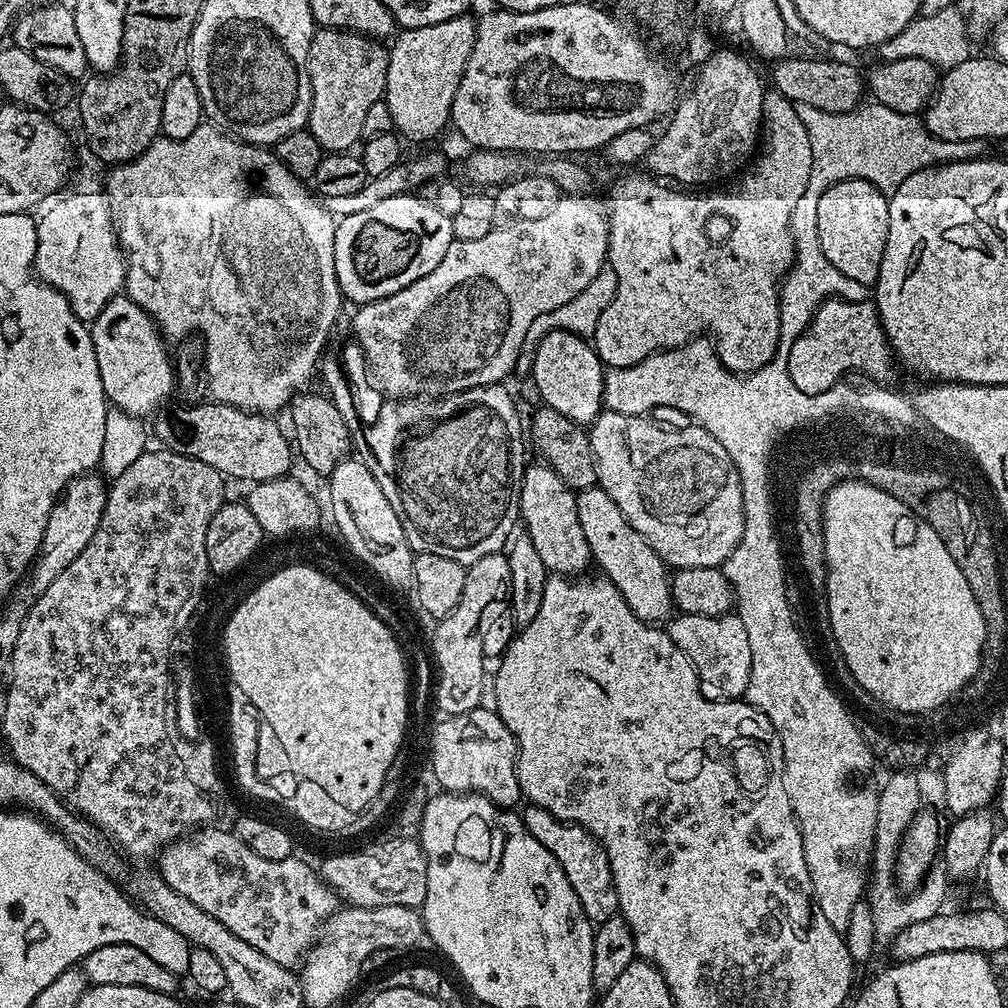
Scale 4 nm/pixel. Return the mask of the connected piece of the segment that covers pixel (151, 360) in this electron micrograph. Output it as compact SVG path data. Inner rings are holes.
M121 294L115 296L110 302L106 302L106 306L102 310L102 314L98 314L96 320L91 321L90 331L92 333L92 341L94 342L94 354L98 358L98 374L102 374L102 390L104 395L108 397L108 402L111 407L121 408L126 410L126 414L131 416L137 416L139 418L148 418L148 415L167 398L168 395L173 395L174 392L174 364L170 359L170 352L168 352L164 347L166 347L166 341L160 334L159 328L156 327L156 323L152 321L150 317L146 314L146 310L142 306L138 306L133 300L126 294Z

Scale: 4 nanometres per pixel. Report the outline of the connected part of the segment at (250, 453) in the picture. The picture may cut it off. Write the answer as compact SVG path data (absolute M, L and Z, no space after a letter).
M220 401L200 407L200 416L194 420L196 433L179 444L179 451L214 466L221 475L247 482L278 480L289 475L294 460L294 448L289 437L275 424L273 417L259 412L247 412Z

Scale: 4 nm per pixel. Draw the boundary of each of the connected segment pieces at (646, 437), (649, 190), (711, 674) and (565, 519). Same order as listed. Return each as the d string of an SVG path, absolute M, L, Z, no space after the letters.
M607 410L601 411L600 415L592 421L587 429L589 442L591 442L593 448L594 462L597 466L596 484L603 492L610 494L610 498L614 498L614 502L618 502L618 510L622 510L626 522L630 522L630 526L634 526L634 530L638 530L638 534L642 534L642 538L646 538L646 542L663 558L669 569L720 568L734 554L734 550L740 545L740 539L744 533L742 478L740 477L740 471L736 469L735 462L730 458L730 454L726 454L726 446L722 446L722 442L715 440L705 428L699 426L688 427L692 428L672 428L665 436L656 436L655 422L647 420L644 416L609 412Z
M768 90L764 93L764 118L762 121L762 139L758 144L758 151L754 159L739 173L737 184L729 186L725 192L716 190L680 190L671 192L663 188L651 175L628 176L625 180L616 180L612 184L612 197L606 200L606 215L608 217L608 258L612 272L616 276L616 293L614 298L600 312L596 329L590 340L594 345L600 363L609 369L629 368L642 362L653 352L663 352L665 348L680 348L697 334L707 334L714 341L716 355L726 368L733 369L741 374L757 372L766 363L764 356L764 332L760 328L748 328L748 316L760 316L764 308L772 310L780 307L780 285L785 276L792 270L796 258L796 240L792 237L792 215L794 206L802 194L806 194L806 186L810 182L812 173L812 147L810 134L804 125L801 109L788 100L781 92Z
M680 614L667 625L670 639L690 658L700 680L702 694L708 700L739 700L750 682L750 638L739 615L689 616Z
M529 463L520 480L520 520L523 531L530 542L534 542L549 573L563 574L569 578L579 577L587 573L584 571L588 564L590 568L593 558L586 534L582 534L582 526L578 522L576 492L568 488L566 482L548 464L537 463Z

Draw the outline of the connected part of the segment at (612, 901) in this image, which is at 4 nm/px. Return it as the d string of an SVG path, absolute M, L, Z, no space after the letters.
M535 806L525 809L522 812L524 828L534 838L538 838L538 842L542 842L542 846L546 846L546 850L550 850L554 858L558 858L558 866L562 866L562 874L566 874L570 886L574 886L574 894L578 894L578 902L582 902L586 918L592 921L593 925L598 925L606 922L606 918L617 915L620 910L618 894L610 862L602 845L585 828L577 824L565 824L557 816L550 814L550 810L542 810Z

